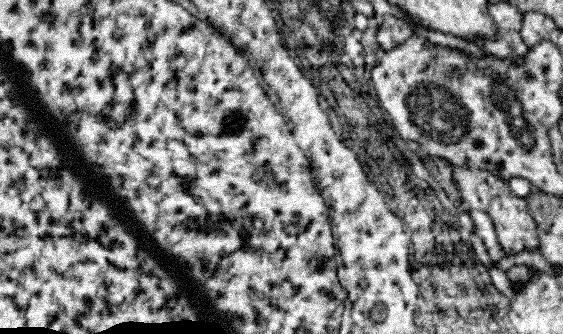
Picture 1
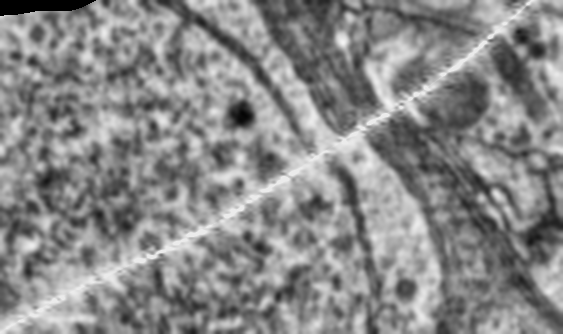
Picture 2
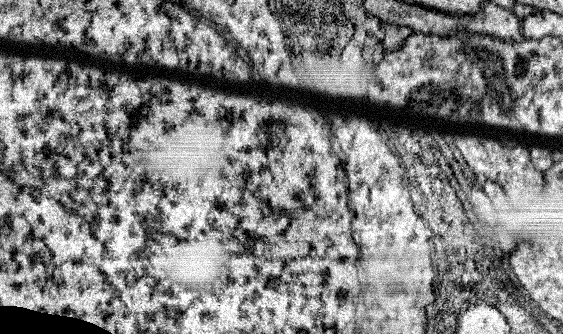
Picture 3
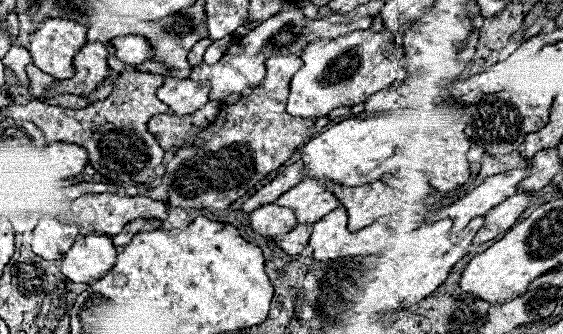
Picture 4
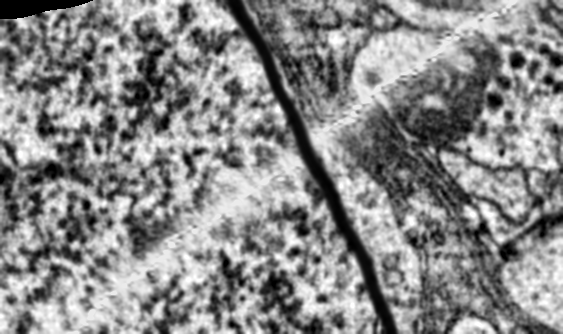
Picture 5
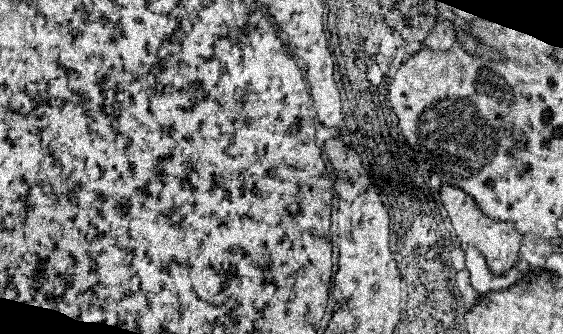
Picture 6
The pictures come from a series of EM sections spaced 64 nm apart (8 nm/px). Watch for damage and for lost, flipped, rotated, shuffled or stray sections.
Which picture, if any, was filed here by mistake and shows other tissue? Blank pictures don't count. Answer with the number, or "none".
4

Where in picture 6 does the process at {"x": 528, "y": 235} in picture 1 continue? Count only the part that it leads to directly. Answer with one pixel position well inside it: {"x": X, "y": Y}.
{"x": 499, "y": 242}

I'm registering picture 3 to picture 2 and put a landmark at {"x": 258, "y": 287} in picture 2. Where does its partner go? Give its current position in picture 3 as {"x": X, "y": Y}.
{"x": 247, "y": 272}

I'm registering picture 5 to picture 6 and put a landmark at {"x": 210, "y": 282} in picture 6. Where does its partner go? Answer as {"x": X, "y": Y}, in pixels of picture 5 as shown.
{"x": 258, "y": 286}

